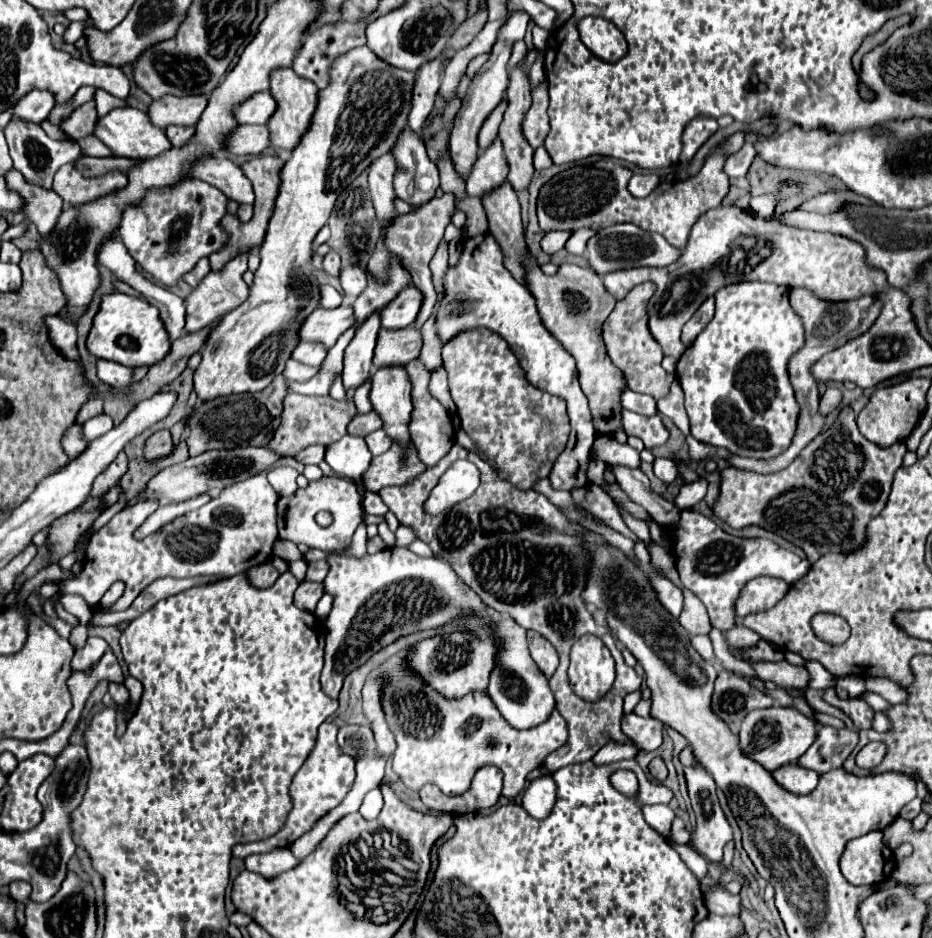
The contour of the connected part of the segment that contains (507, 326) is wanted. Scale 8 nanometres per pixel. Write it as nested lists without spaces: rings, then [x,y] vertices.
[[[485,232],[473,238],[467,238],[463,242],[463,252],[459,256],[457,266],[447,268],[443,276],[443,288],[445,296],[439,296],[437,312],[435,312],[435,326],[437,334],[443,344],[447,344],[451,338],[461,334],[469,328],[489,328],[491,332],[497,332],[501,338],[507,340],[511,350],[515,352],[521,368],[525,370],[527,380],[549,394],[555,394],[567,402],[567,414],[571,418],[571,430],[575,434],[575,446],[573,450],[565,450],[555,460],[549,482],[555,490],[575,490],[585,488],[589,484],[587,468],[591,460],[591,450],[595,442],[595,428],[591,422],[591,412],[587,406],[587,398],[583,390],[579,388],[579,378],[575,370],[573,356],[545,330],[533,294],[517,284],[513,276],[509,276],[509,270],[503,266],[501,248],[495,242],[495,238]]]

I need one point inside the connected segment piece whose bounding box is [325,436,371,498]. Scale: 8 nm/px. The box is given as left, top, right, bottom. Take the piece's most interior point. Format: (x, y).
(350, 458)

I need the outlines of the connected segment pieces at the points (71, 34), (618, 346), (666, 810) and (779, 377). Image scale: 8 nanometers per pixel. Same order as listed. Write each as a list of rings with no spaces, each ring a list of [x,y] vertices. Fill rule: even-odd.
[[[85,20],[85,22],[71,22],[69,28],[67,28],[67,32],[65,32],[65,36],[63,36],[63,40],[65,40],[65,42],[71,42],[71,44],[77,42],[89,24],[91,24],[91,20]]]
[[[643,282],[643,284],[637,284],[627,294],[625,300],[617,302],[615,310],[609,314],[609,318],[603,324],[603,342],[607,346],[607,354],[613,360],[613,364],[625,374],[627,388],[639,394],[649,394],[655,400],[659,400],[669,394],[673,374],[667,374],[661,368],[661,360],[663,360],[661,346],[653,340],[653,336],[649,336],[649,328],[647,328],[645,304],[653,292],[655,292],[653,284]]]
[[[665,804],[643,806],[643,816],[657,832],[661,832],[663,836],[669,836],[669,828],[671,828],[671,822],[675,818],[675,814],[669,806],[665,806]]]
[[[741,282],[741,284],[731,284],[725,286],[715,294],[715,304],[717,304],[717,314],[715,318],[707,324],[707,328],[697,336],[697,340],[683,352],[683,356],[677,362],[677,380],[685,392],[685,408],[691,420],[691,436],[697,438],[699,442],[707,442],[719,448],[727,448],[735,456],[751,456],[751,458],[771,458],[781,454],[789,444],[795,434],[795,424],[797,424],[797,414],[799,414],[799,404],[793,396],[793,388],[787,378],[787,362],[789,356],[801,348],[803,344],[803,328],[801,328],[801,318],[789,308],[789,290],[785,286],[769,284],[769,282]]]

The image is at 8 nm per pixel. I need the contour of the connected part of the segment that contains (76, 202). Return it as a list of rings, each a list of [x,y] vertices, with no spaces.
[[[73,162],[61,166],[53,178],[53,190],[63,198],[65,208],[69,206],[79,208],[109,194],[117,194],[125,186],[127,186],[127,176],[101,176],[91,180],[83,178],[73,168]]]

